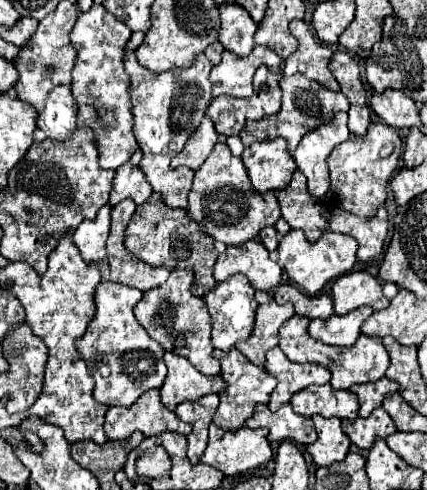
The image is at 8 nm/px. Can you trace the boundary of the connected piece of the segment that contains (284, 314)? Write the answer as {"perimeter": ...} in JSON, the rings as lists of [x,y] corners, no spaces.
{"perimeter":[[[269,301],[265,305],[259,305],[257,309],[257,321],[255,329],[249,335],[249,339],[235,343],[235,349],[241,351],[251,363],[263,367],[265,365],[265,353],[273,347],[277,347],[279,339],[279,327],[295,315],[291,303],[279,305],[277,301]]]}

